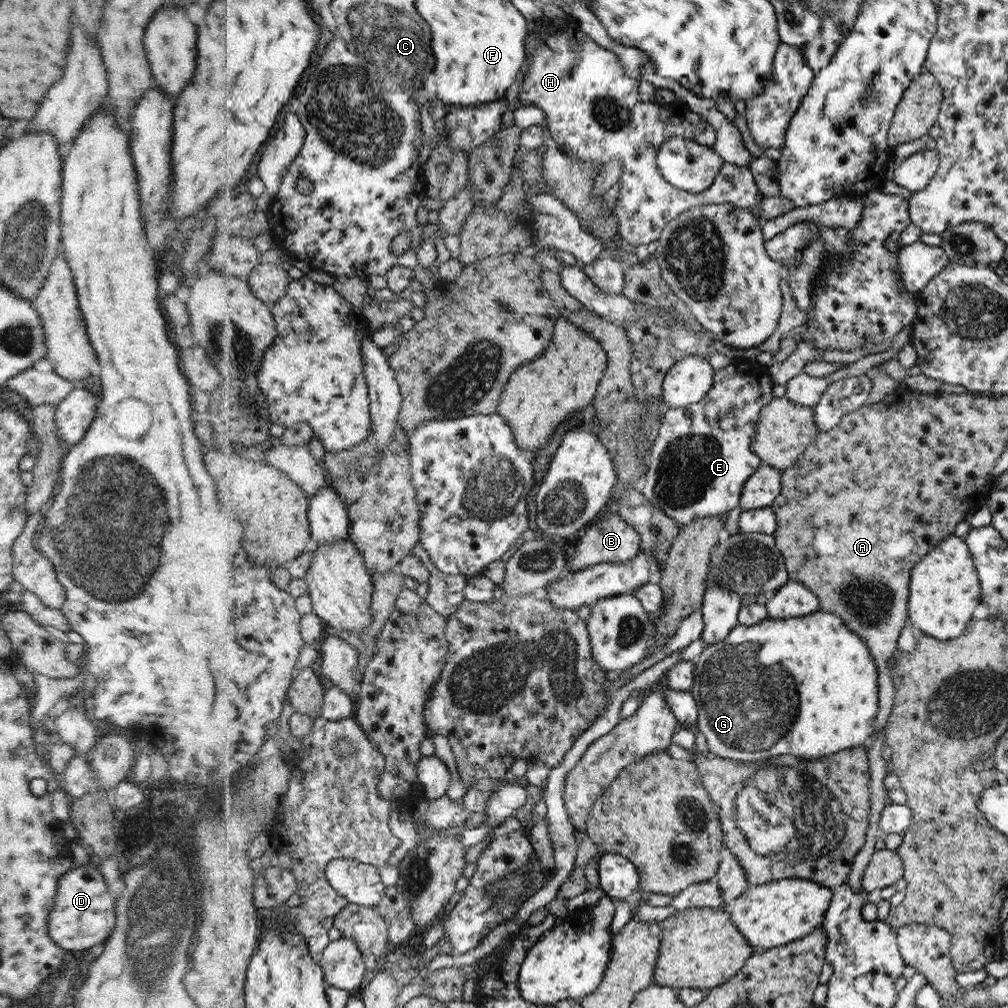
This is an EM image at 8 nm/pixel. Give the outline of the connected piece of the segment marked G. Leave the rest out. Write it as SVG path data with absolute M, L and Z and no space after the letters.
M818 610L806 616L787 619L772 619L768 617L766 620L761 620L752 626L744 626L738 623L730 632L724 640L719 640L718 644L704 646L698 662L695 663L694 684L689 690L699 709L697 718L698 730L705 736L710 753L722 758L734 759L741 763L750 763L758 766L768 764L769 760L777 759L780 755L794 755L807 761L820 761L823 756L865 745L872 738L874 732L876 732L878 715L878 682L876 682L878 672L876 672L876 660L873 657L873 653L870 652L869 645L861 639L861 636L858 636L857 633L851 630L841 617Z

